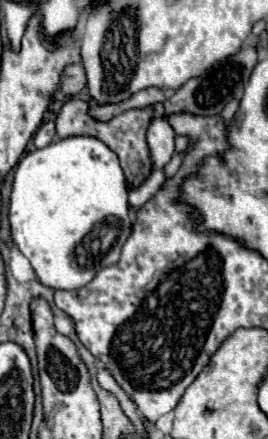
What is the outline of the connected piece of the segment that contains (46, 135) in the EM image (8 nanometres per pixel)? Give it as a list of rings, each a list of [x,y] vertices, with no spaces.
[[[46,121],[40,125],[36,137],[34,137],[34,145],[36,147],[46,147],[52,143],[52,139],[56,137],[56,129],[54,129],[54,121]]]

